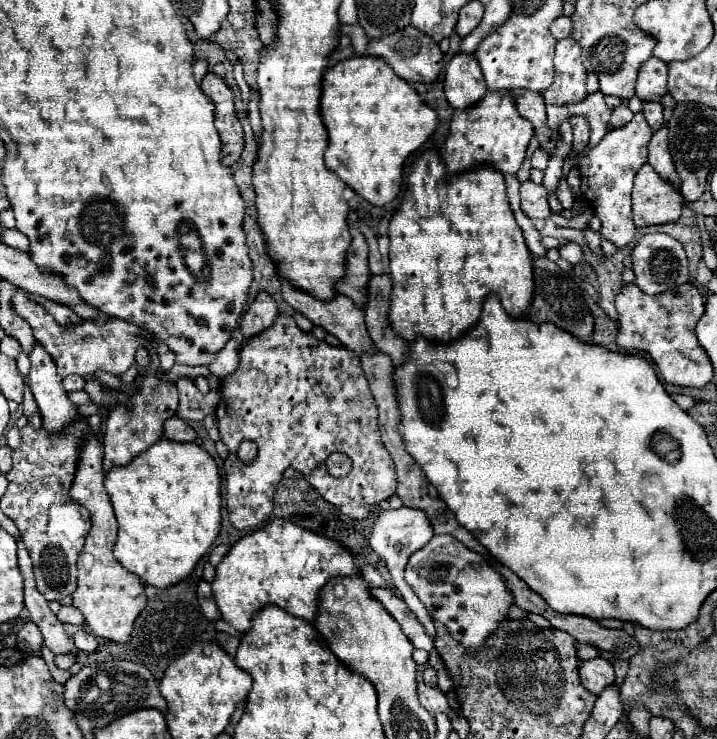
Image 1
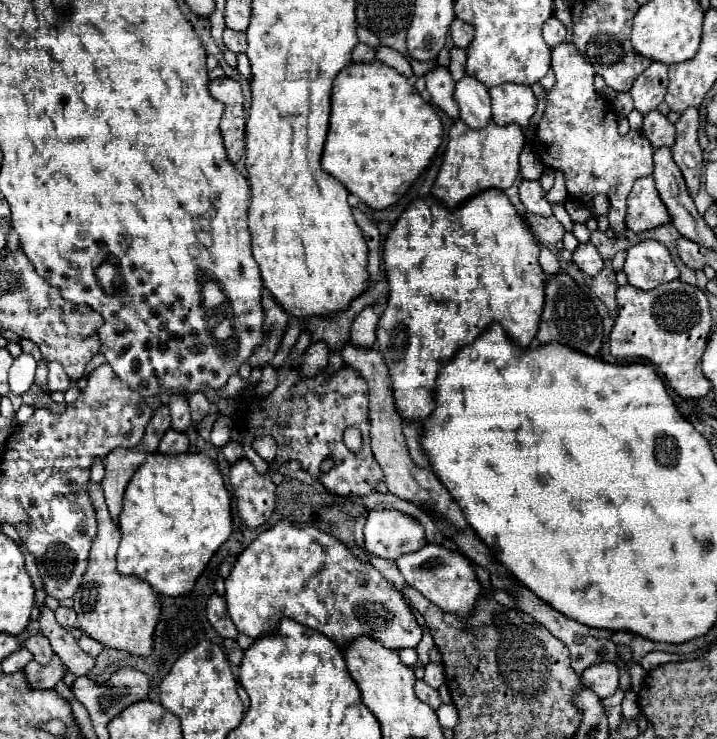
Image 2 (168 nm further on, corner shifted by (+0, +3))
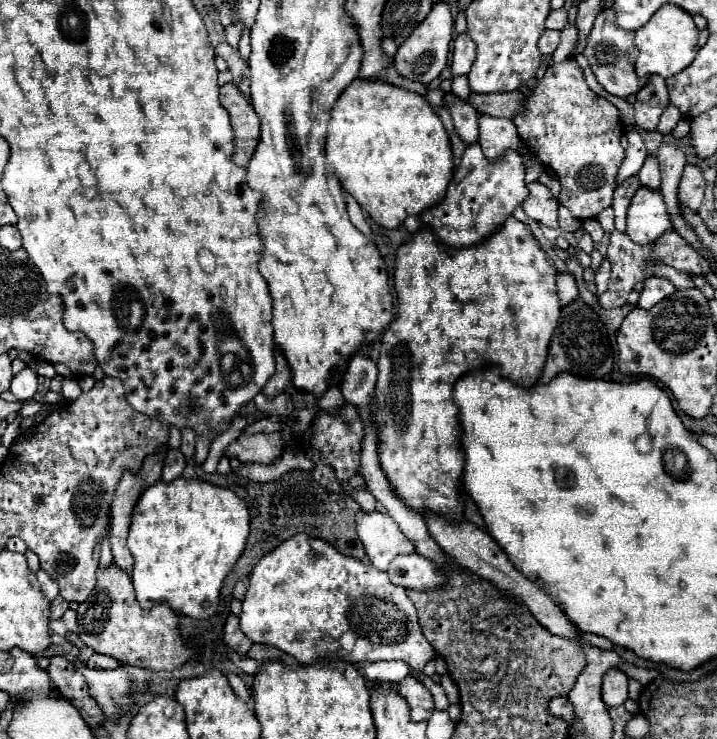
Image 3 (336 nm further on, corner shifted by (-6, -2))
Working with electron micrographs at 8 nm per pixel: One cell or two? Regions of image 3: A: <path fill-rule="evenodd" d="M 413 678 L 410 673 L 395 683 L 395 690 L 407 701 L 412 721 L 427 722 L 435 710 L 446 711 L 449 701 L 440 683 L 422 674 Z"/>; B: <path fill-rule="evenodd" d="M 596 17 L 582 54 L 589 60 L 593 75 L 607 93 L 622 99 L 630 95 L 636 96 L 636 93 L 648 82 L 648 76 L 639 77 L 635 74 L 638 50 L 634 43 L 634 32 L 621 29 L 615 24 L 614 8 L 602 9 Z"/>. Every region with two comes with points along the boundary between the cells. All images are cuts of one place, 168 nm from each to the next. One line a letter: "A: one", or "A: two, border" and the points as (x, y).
A: two, border (419, 677), (419, 682), (430, 693), (433, 706), (436, 709)
B: one

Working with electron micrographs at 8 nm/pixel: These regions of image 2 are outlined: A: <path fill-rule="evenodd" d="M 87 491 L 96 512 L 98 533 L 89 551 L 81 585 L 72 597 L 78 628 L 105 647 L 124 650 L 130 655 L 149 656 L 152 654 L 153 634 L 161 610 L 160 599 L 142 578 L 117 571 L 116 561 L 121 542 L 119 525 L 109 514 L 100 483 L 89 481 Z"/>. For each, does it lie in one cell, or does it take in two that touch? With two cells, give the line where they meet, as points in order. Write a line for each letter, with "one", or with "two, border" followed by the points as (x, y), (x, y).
A: one

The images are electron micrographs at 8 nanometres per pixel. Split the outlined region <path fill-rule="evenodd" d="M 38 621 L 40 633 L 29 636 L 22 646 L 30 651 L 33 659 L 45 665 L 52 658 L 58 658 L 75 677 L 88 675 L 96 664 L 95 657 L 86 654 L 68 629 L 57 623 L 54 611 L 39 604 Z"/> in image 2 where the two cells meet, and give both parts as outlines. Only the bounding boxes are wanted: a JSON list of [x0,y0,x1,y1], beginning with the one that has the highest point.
[[38,604,96,677],[22,633,55,664]]

